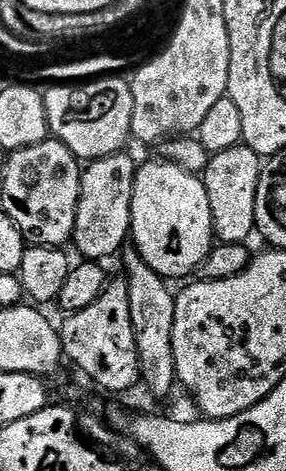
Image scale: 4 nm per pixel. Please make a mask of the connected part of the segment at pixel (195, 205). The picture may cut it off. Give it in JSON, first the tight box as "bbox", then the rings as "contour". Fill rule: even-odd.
{"bbox":[131,159,215,277],"contour":[[[156,159],[137,170],[131,199],[131,241],[136,252],[159,276],[185,277],[196,274],[213,250],[215,234],[207,187],[198,174],[189,173],[171,161]]]}

